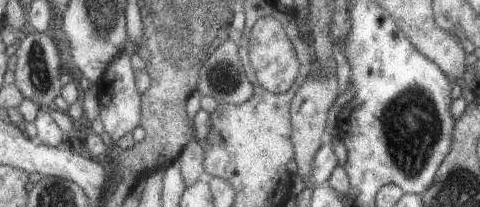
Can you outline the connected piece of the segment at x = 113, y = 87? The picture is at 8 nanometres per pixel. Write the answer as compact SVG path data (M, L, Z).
M123 51L119 52L119 56L109 62L109 66L105 68L103 76L96 83L98 91L99 115L97 118L103 124L104 132L109 135L113 144L126 133L131 133L140 125L142 118L142 106L140 103L140 95L134 82L134 73L131 70L130 57Z

